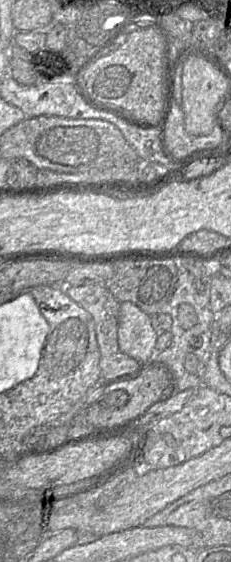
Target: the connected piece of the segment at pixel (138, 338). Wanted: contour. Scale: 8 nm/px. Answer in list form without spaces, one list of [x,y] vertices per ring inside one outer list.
[[[132,302],[120,303],[118,345],[121,352],[138,362],[150,361],[156,354],[158,336],[150,315]]]

